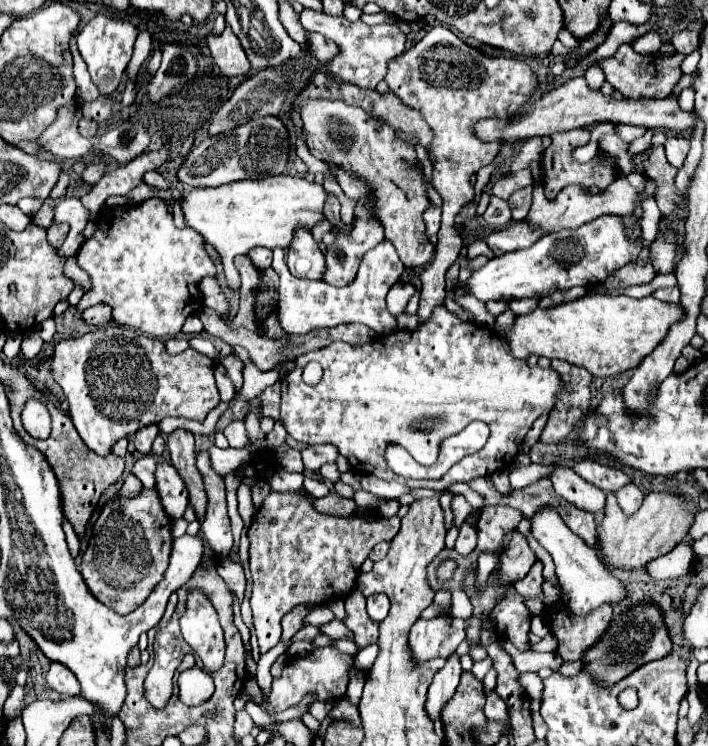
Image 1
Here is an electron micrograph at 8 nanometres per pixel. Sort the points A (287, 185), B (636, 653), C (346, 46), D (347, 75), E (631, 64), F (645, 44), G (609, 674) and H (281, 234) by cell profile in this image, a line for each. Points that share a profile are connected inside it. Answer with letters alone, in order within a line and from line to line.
A H
B G
C D
E
F

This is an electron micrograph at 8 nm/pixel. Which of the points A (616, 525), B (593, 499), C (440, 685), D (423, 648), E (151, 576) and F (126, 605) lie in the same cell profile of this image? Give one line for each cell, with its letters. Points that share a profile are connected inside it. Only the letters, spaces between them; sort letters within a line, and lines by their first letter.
A
B
C
D
E F

